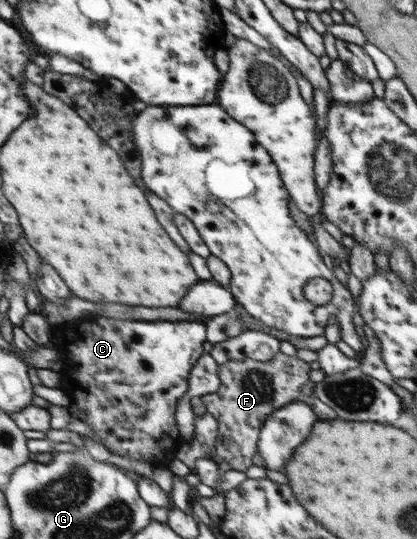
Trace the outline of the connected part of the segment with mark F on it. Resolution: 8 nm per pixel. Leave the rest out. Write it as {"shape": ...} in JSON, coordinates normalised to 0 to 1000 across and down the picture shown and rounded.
{"shape":[[[671,651],[659,659],[659,666],[650,668],[607,668],[585,666],[583,670],[556,670],[525,683],[525,698],[532,705],[532,716],[516,731],[484,733],[482,740],[492,750],[496,763],[520,779],[520,824],[513,839],[513,855],[525,863],[528,870],[588,874],[592,868],[614,861],[614,846],[624,846],[621,809],[628,800],[628,787],[640,783],[645,772],[671,761],[679,753],[688,753],[700,744],[724,744],[736,751],[746,751],[748,763],[763,776],[772,779],[796,779],[806,776],[801,761],[782,753],[765,737],[755,733],[758,711],[743,707],[739,699],[743,679],[739,673],[724,672],[722,666],[700,660],[686,660]]]}

